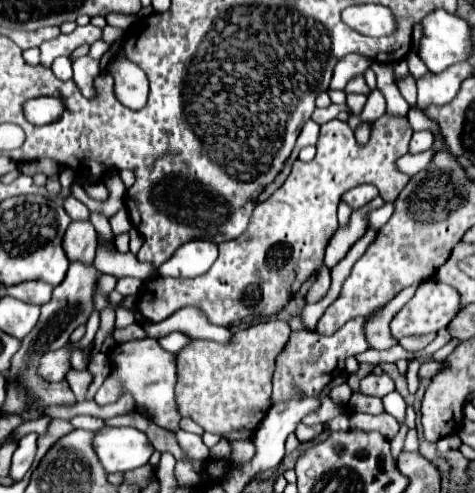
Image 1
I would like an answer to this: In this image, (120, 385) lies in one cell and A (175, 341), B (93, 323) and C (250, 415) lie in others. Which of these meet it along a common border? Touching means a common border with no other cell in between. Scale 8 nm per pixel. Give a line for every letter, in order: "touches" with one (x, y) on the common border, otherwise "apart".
A: touches (164, 348)
B: apart
C: touches (175, 387)

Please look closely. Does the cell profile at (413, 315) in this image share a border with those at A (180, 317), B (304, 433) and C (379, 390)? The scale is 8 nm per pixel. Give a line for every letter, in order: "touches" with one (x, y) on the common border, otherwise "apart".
A: apart
B: apart
C: apart

